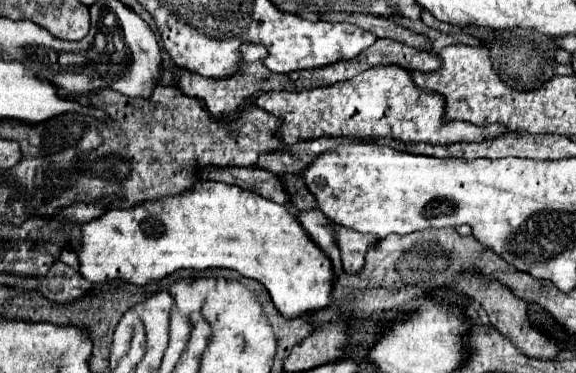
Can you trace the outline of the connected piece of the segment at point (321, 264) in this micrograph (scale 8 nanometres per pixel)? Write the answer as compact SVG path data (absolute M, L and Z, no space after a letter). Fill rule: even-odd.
M195 181L189 189L169 195L157 201L145 201L129 209L109 209L101 217L77 225L67 223L63 231L71 243L71 249L79 257L79 273L93 285L123 279L135 285L145 285L155 279L163 279L177 269L207 269L227 267L235 269L243 277L251 277L263 283L283 317L295 319L307 311L325 309L331 297L333 265L329 257L307 237L295 215L283 205L277 205L259 193L241 189L229 183L217 181Z

